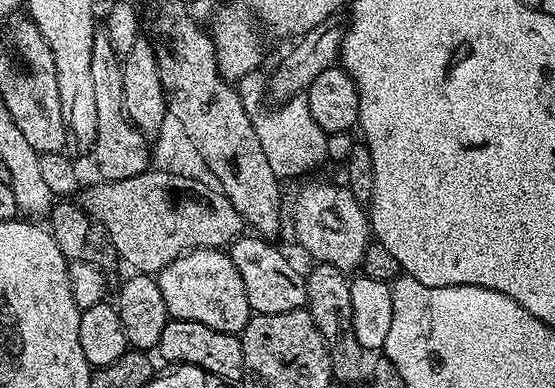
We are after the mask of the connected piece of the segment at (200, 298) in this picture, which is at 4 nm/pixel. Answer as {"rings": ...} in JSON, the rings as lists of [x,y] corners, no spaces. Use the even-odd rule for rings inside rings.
{"rings":[[[223,249],[189,250],[161,270],[158,281],[162,300],[166,300],[166,308],[173,319],[206,324],[206,328],[238,336],[254,313],[246,300],[246,284],[242,284],[238,268],[234,268],[231,256]]]}

